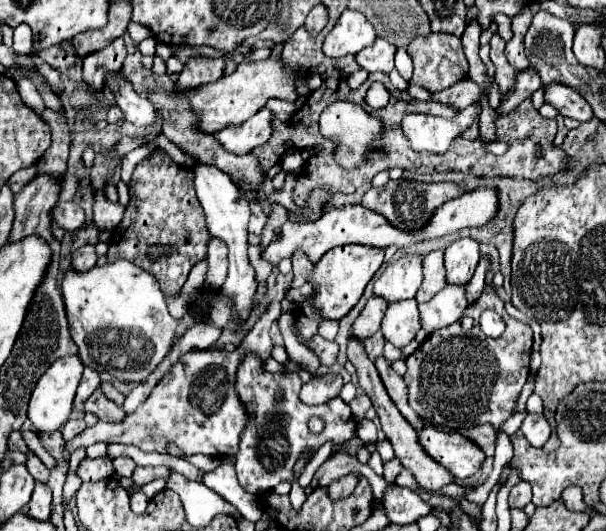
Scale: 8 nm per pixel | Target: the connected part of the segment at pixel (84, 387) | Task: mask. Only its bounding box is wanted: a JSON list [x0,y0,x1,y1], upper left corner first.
[75,367,101,411]

